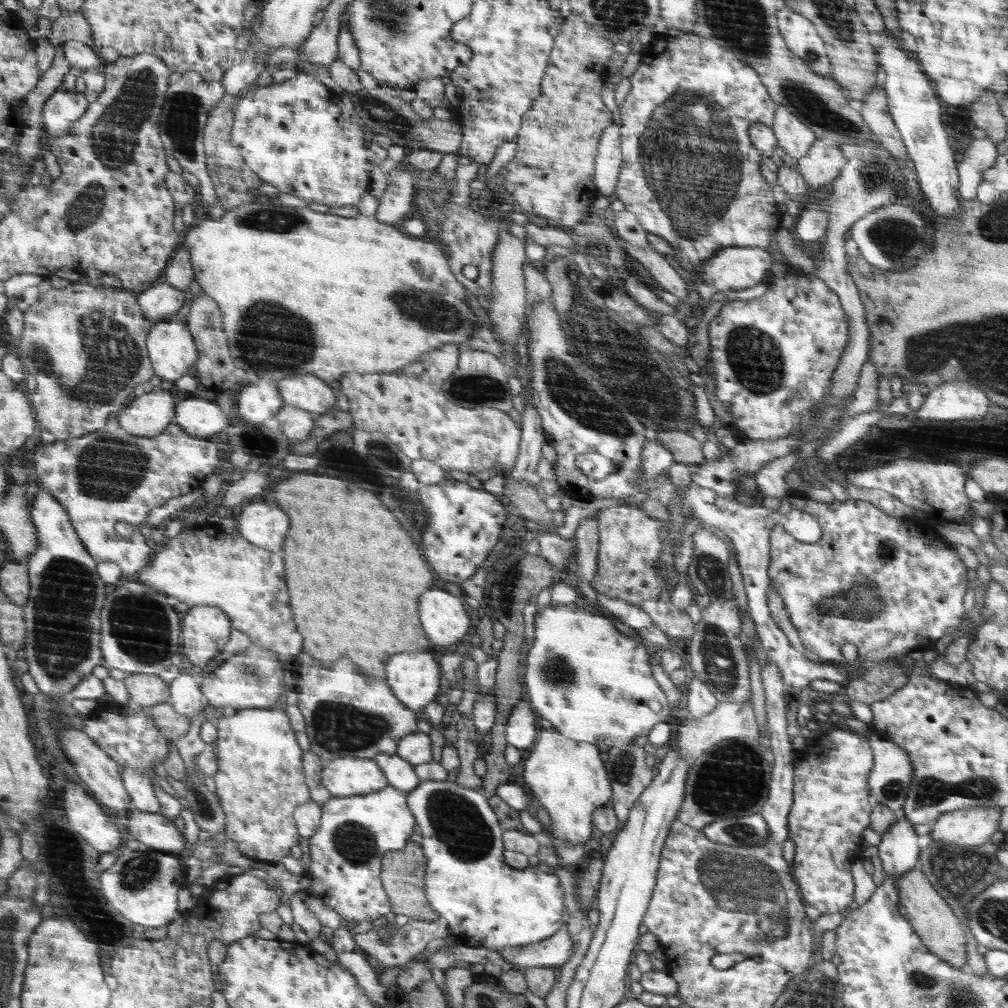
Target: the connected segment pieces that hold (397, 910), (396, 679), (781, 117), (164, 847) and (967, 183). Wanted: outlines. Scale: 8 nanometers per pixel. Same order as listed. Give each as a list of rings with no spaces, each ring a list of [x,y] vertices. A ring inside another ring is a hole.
[[[411,840],[406,845],[406,850],[391,850],[382,857],[381,882],[392,904],[392,917],[405,914],[415,921],[436,920],[440,916],[438,911],[429,905],[428,896],[424,896],[424,872],[428,872],[426,855],[418,840]]]
[[[431,650],[398,654],[398,658],[390,662],[390,678],[385,678],[385,680],[404,705],[410,710],[419,712],[436,698],[440,690],[440,664],[432,656]]]
[[[778,106],[772,130],[778,142],[778,151],[795,159],[806,156],[816,135],[800,123],[786,108]]]
[[[132,810],[129,815],[129,832],[148,848],[168,853],[179,853],[188,846],[184,832],[165,814]]]
[[[990,138],[969,140],[960,153],[958,163],[958,172],[961,174],[961,189],[958,192],[964,200],[976,198],[977,188],[982,182],[982,172],[994,166],[998,159],[998,149]]]

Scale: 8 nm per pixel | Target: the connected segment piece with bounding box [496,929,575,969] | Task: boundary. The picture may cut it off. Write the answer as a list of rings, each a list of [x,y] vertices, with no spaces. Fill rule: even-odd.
[[[558,930],[550,939],[538,945],[496,951],[507,962],[521,969],[565,966],[575,954],[575,940],[567,930]]]

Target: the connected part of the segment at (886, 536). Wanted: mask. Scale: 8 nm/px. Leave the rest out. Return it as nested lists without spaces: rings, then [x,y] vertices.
[[[790,493],[780,501],[777,510],[780,515],[788,514],[792,509],[802,510],[810,514],[821,529],[818,541],[806,543],[796,540],[777,525],[769,540],[772,547],[769,578],[782,598],[803,646],[810,652],[827,663],[846,663],[841,646],[849,642],[858,649],[855,662],[882,664],[891,660],[890,656],[902,655],[908,650],[933,648],[942,636],[960,630],[964,616],[962,598],[968,584],[966,566],[942,537],[922,530],[914,522],[892,518],[883,507],[862,500],[839,502],[835,499],[832,503],[822,503],[813,502],[803,494]]]

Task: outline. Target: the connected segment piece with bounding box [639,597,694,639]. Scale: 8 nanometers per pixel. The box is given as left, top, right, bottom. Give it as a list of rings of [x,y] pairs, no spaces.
[[[658,597],[642,602],[639,608],[668,636],[688,639],[694,632],[694,622],[690,620],[690,616],[684,610],[679,610],[671,601],[662,602],[662,598]]]

